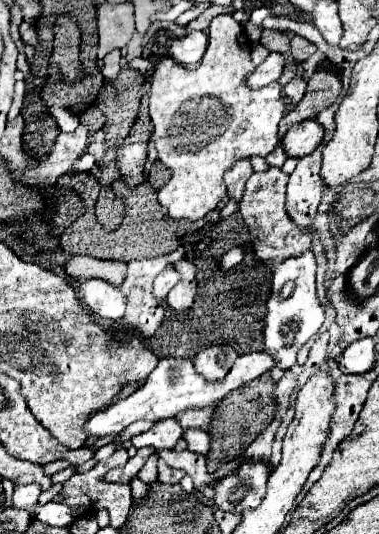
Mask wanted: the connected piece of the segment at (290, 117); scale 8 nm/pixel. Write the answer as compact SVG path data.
M317 70L307 82L307 92L303 100L293 108L293 112L287 112L279 122L279 138L283 138L283 132L289 126L315 118L319 112L329 108L337 100L339 92L341 92L339 76L327 70Z

